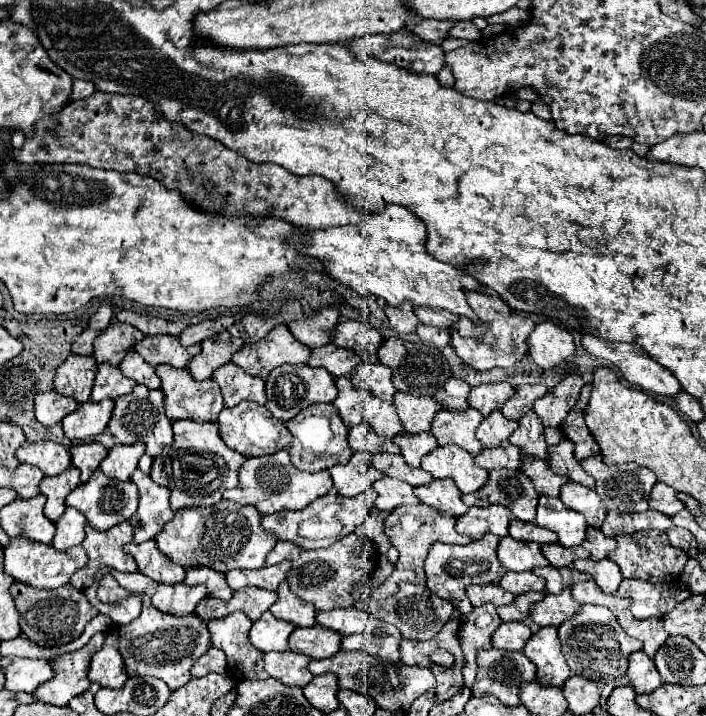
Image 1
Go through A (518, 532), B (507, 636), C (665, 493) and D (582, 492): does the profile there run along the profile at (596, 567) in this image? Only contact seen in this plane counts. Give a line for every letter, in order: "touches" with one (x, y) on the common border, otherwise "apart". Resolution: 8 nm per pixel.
A: apart
B: apart
C: apart
D: apart

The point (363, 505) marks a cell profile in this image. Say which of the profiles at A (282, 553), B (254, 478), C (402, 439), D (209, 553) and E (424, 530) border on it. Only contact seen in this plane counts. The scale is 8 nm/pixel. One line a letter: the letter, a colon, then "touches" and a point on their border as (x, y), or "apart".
A: touches (317, 548)
B: touches (297, 509)
C: apart
D: touches (267, 531)
E: apart

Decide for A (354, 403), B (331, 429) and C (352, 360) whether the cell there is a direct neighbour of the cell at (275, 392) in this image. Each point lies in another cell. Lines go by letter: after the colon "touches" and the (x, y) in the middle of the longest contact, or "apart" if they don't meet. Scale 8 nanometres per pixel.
A: touches (336, 388)
B: touches (306, 407)
C: touches (322, 368)

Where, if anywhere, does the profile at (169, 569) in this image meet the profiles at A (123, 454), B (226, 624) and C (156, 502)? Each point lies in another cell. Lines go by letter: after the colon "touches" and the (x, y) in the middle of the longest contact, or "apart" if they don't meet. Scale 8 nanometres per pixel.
A: apart
B: apart
C: touches (142, 542)

